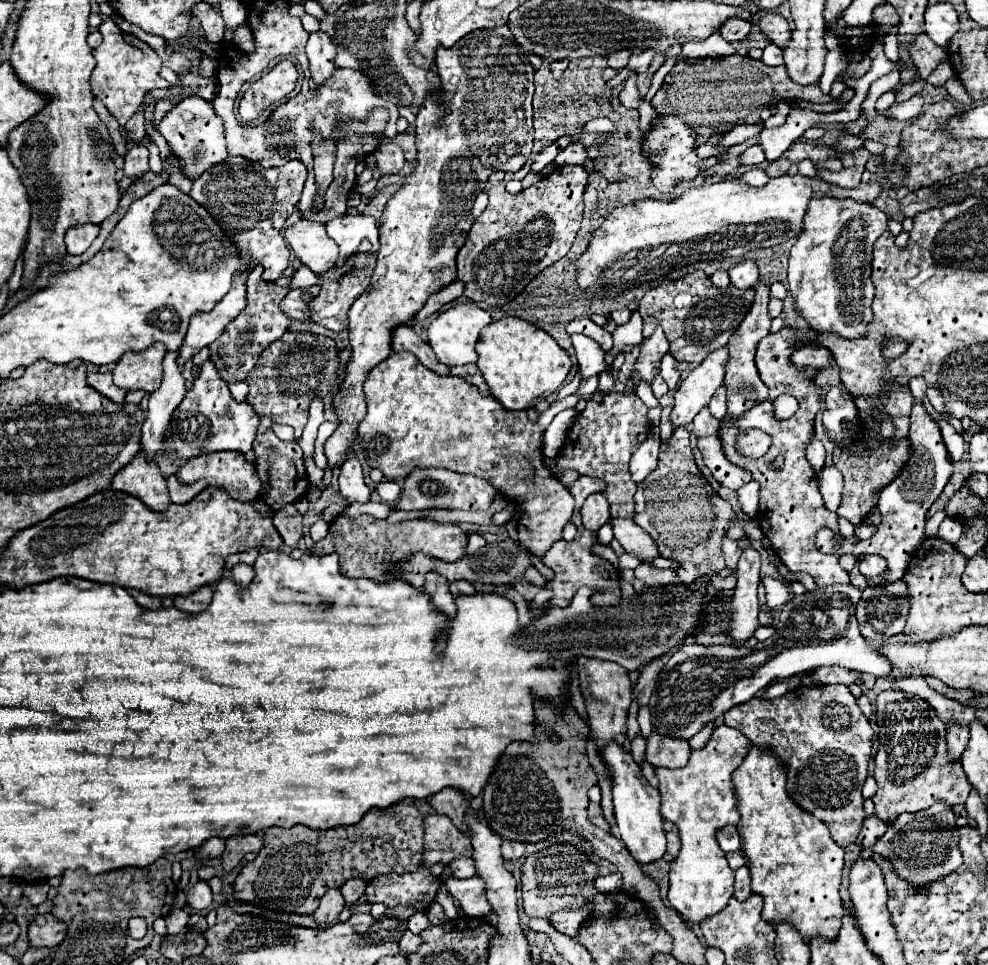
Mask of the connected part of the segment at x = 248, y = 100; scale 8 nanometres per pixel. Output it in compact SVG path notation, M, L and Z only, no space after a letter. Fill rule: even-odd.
M278 63L268 73L264 73L258 81L250 85L240 101L240 117L244 121L256 119L266 107L278 103L296 87L298 71L294 63Z

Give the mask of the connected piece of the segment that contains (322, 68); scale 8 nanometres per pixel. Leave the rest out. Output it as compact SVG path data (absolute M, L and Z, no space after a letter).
M322 31L316 35L310 35L308 45L306 45L306 55L310 59L310 71L312 71L312 81L316 85L324 85L326 79L330 79L336 71L334 59L336 59L336 47L330 41L330 37Z

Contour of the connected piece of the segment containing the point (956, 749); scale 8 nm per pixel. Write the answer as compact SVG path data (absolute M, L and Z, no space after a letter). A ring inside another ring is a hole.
M946 725L946 739L948 739L948 757L950 761L960 761L966 745L968 745L968 729L960 729L960 725Z

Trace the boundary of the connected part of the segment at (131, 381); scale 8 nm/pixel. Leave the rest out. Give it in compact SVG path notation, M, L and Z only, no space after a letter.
M160 343L148 347L144 353L126 353L112 371L114 383L126 391L142 389L146 393L154 393L162 383L162 357L164 357L164 353L166 353L166 349Z

